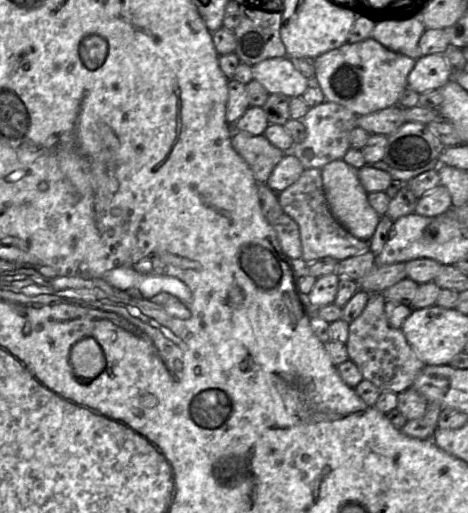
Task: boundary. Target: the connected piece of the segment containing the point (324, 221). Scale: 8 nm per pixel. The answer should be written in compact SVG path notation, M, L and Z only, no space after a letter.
M306 168L298 180L278 196L284 213L298 224L302 246L301 263L325 257L341 261L371 250L369 242L350 234L333 216L327 203L320 168Z

